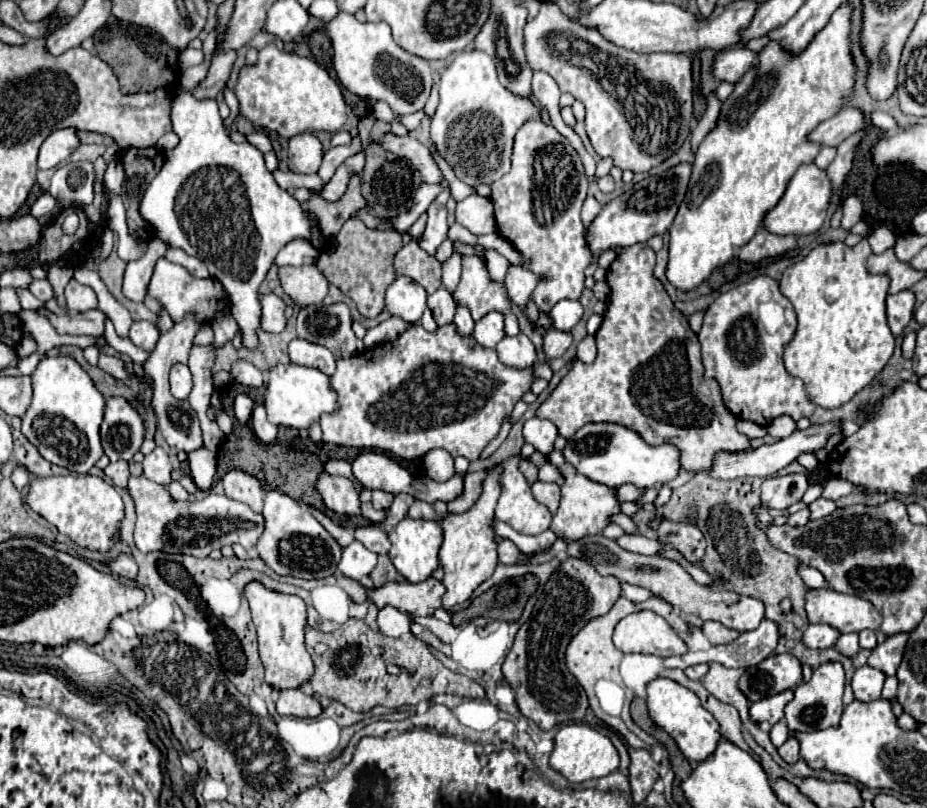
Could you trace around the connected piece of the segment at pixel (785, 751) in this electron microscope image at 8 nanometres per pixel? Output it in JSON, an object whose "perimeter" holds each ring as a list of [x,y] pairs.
{"perimeter":[[[789,738],[783,746],[779,746],[779,756],[787,762],[787,764],[795,764],[801,756],[799,756],[799,742],[795,738]]]}

